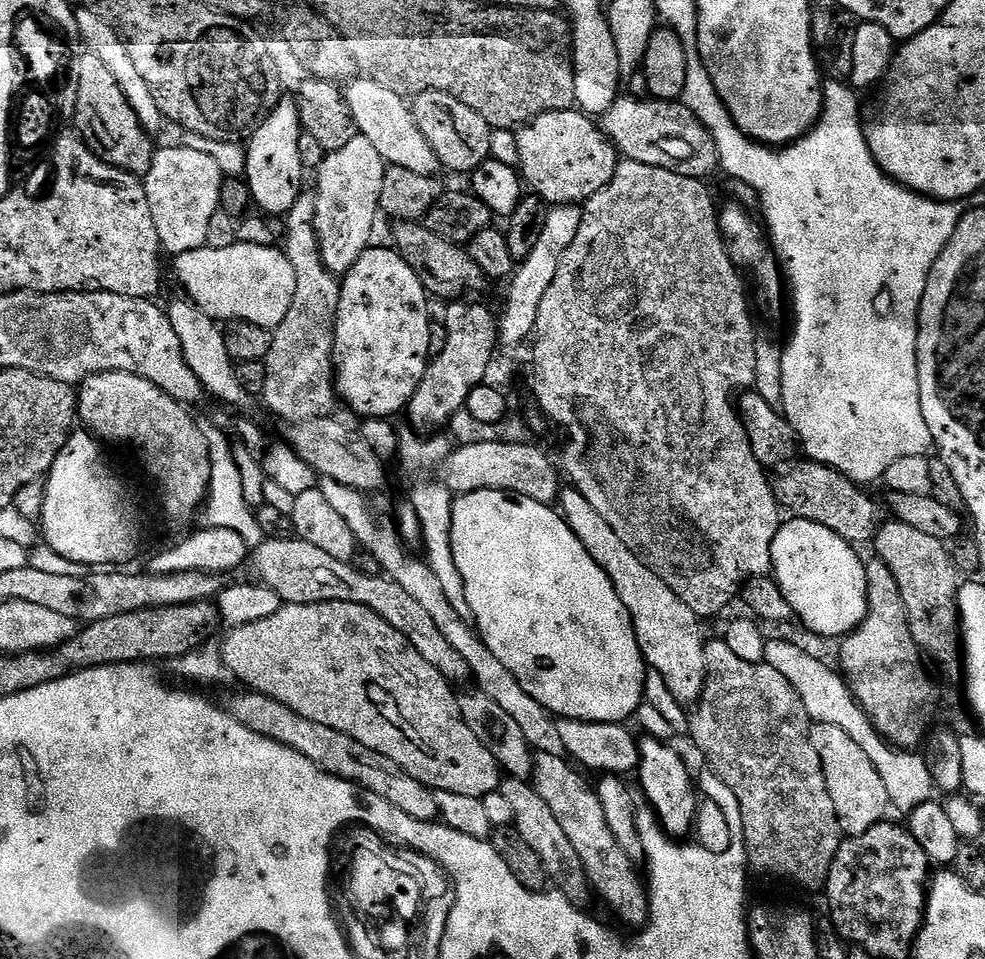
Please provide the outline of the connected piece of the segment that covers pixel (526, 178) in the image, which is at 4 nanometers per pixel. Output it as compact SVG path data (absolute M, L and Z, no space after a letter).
M579 111L547 112L535 116L516 132L523 183L548 206L583 205L616 177L621 157L593 117Z

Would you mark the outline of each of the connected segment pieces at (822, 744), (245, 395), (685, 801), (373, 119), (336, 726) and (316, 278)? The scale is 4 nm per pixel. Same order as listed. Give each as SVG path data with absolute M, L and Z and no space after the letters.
M813 723L810 730L810 742L818 750L822 770L826 774L826 790L830 790L830 799L834 802L834 814L838 814L841 833L845 837L866 834L876 824L885 819L890 812L890 801L886 794L886 785L878 778L874 762L866 758L866 753L846 734L846 730L829 724Z
M184 296L174 299L170 306L167 305L166 311L171 325L174 327L174 334L178 335L183 357L186 358L187 365L204 385L205 391L210 394L212 392L216 397L236 408L248 407L254 398L237 380L235 363L230 358L226 347L223 327Z
M651 738L640 740L640 767L638 777L644 787L644 796L649 800L651 811L661 828L673 838L684 838L693 831L696 822L698 796L694 791L694 776L688 773L684 760L665 741Z
M367 78L351 81L343 89L343 94L344 101L350 106L357 133L370 138L378 154L382 154L385 165L414 170L416 174L427 176L436 176L441 171L441 162L434 154L430 142L426 142L426 134L418 130L418 122L414 122L414 114L405 97L394 94L394 90L386 90L386 86L378 86L378 82Z
M354 602L281 603L280 608L274 614L270 614L258 622L237 624L229 632L232 633L225 638L224 648L222 647L225 669L231 675L233 672L244 683L241 685L247 686L251 691L266 694L270 698L282 702L282 706L290 706L290 710L294 710L294 714L302 714L302 718L310 718L310 722L319 722L321 726L330 726L330 730L342 730L342 734L350 734L350 738L362 742L362 746L370 746L370 750L378 750L378 754L386 754L386 758L390 758L390 762L398 762L398 766L402 766L402 770L406 770L410 774L410 778L422 782L427 788L436 792L466 794L466 798L483 800L486 794L499 789L502 783L500 764L494 758L494 754L490 754L490 750L486 750L486 746L482 746L478 734L474 734L474 730L470 730L470 726L465 722L460 709L460 697L457 689L452 689L455 687L450 681L442 674L438 674L438 670L434 670L434 666L430 666L430 662L426 662L426 658L422 658L422 654L418 654L418 650L414 650L414 646L410 646L410 642L402 634L398 634L398 630L394 630L394 626L390 626L390 622L386 622L381 616L374 614L374 610L370 610L366 606L358 606Z
M301 191L294 206L286 213L288 233L284 236L283 251L290 258L290 266L294 266L294 302L290 302L290 310L286 318L272 332L270 354L266 354L266 382L262 399L264 404L276 416L288 420L291 425L301 424L306 420L322 420L333 415L332 407L338 404L336 378L334 375L334 357L336 354L336 315L340 301L341 281L322 262L320 243L316 237L314 218L316 217L316 198L311 191Z

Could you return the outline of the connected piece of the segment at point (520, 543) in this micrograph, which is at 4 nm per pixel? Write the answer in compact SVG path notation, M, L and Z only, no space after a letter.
M490 490L489 492L466 492L457 495L452 507L452 549L454 550L454 562L458 562L458 574L462 574L462 582L466 586L466 602L470 602L470 610L472 611L472 620L474 627L480 637L484 640L484 645L490 650L490 654L494 654L494 658L498 658L506 666L506 670L510 670L514 674L514 678L518 678L518 682L526 690L526 694L530 694L537 700L547 712L552 713L553 717L563 718L565 720L585 720L586 722L606 722L607 724L618 724L627 721L628 718L635 717L640 706L645 703L644 698L644 677L646 665L644 663L644 655L638 646L638 638L636 631L632 625L630 614L626 610L626 606L622 602L622 598L618 598L615 588L610 586L610 581L606 574L606 570L602 566L598 566L598 562L592 561L592 557L585 553L582 542L577 540L574 530L570 530L568 523L564 523L559 515L552 516L553 509L545 506L542 502L534 503L533 500L523 498L506 498L505 493L498 490Z

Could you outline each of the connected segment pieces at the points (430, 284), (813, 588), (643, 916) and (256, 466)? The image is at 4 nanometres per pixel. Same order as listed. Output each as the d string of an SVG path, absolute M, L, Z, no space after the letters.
M400 222L395 227L392 232L396 239L395 251L408 263L410 270L418 274L429 297L441 296L444 302L456 302L463 297L460 296L463 292L476 292L486 284L484 272L478 262L470 258L467 247L446 242L446 238L438 238L438 234L434 234L420 222Z
M795 518L781 523L772 547L772 566L774 579L786 602L790 602L795 619L801 620L816 636L836 636L843 638L866 618L868 609L868 587L866 586L865 561L853 545L846 543L834 530L815 524L809 520Z
M536 752L530 780L542 802L546 802L546 806L550 806L554 813L554 818L558 818L558 823L562 825L566 838L570 838L574 850L578 850L578 858L582 858L582 866L593 893L599 899L601 896L612 907L613 914L620 916L623 925L644 926L651 914L649 889L641 873L640 876L636 873L637 861L626 850L622 850L618 838L614 838L614 830L610 830L606 814L602 810L599 791L593 785L591 788L579 774L581 775L564 756Z
M210 426L204 428L204 437L206 438L206 446L210 450L212 469L210 470L206 503L202 508L203 523L210 528L238 530L238 534L242 534L242 538L249 546L261 544L266 537L264 531L258 526L253 505L248 505L248 500L244 497L244 484L264 483L262 488L263 503L288 515L294 512L296 496L287 492L285 488L273 480L267 479L263 463L251 453L244 443L236 443L234 453L232 453L232 444L228 441L227 434L220 428L210 428Z

